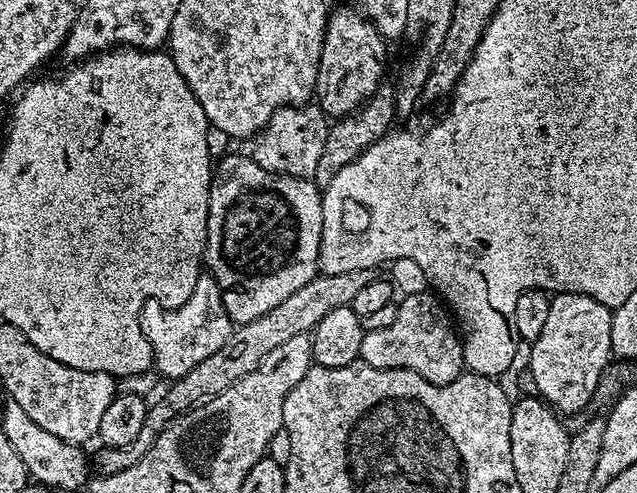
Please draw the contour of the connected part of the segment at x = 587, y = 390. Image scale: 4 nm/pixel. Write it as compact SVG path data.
M560 292L551 299L544 330L529 345L528 376L538 387L537 395L559 413L589 409L592 394L612 359L613 317L611 309L584 294Z

